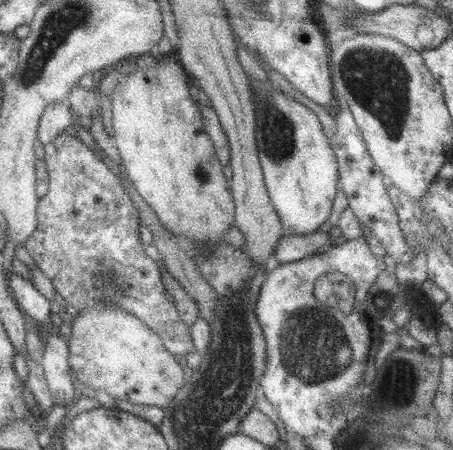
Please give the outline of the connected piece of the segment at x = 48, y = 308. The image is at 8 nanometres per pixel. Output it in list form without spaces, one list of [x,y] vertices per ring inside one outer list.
[[[11,273],[10,280],[15,298],[26,315],[34,316],[36,320],[48,324],[48,326],[40,328],[44,333],[57,329],[52,324],[52,302],[44,295],[44,292],[41,292],[34,282],[18,273]]]

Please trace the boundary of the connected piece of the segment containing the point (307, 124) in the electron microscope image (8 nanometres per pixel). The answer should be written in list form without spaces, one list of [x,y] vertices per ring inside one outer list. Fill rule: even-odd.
[[[251,80],[251,89],[255,104],[259,161],[269,197],[280,215],[284,234],[307,235],[316,232],[328,220],[338,191],[339,168],[331,141],[324,135],[318,116],[294,97],[287,96],[272,81],[259,83]]]

